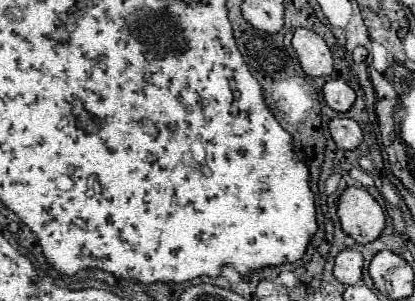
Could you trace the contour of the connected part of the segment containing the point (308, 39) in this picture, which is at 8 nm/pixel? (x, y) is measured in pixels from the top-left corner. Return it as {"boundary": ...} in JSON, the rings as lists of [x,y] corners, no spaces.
{"boundary":[[[297,29],[293,33],[293,49],[297,51],[303,71],[311,77],[333,75],[333,55],[323,37],[311,29]]]}

